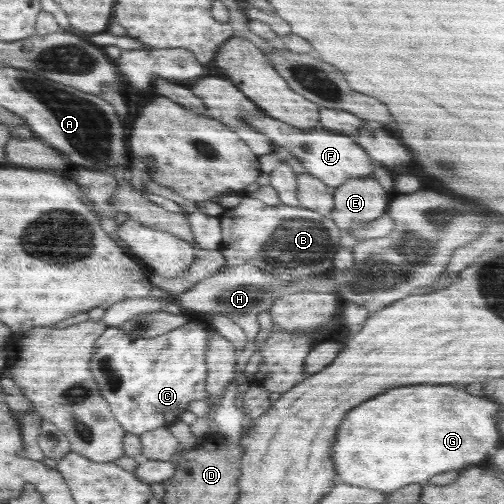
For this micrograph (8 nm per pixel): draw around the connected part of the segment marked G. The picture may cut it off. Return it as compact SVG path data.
M417 384L388 390L343 416L331 446L331 459L338 475L335 482L393 493L409 484L424 485L441 472L460 472L472 465L484 465L488 451L500 444L496 428L498 410L500 406L492 400L444 384Z

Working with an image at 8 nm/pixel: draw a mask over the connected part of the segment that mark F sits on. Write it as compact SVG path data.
M260 112L243 114L243 117L258 132L265 134L274 146L285 148L292 156L297 156L304 165L305 172L319 178L326 186L338 188L346 180L373 174L376 163L351 135L324 128L296 130L293 126Z

